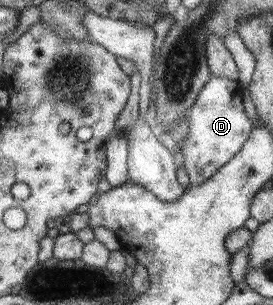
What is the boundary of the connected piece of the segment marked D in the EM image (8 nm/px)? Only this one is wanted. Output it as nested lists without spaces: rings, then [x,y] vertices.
[[[219,76],[208,78],[188,108],[186,116],[189,127],[187,136],[180,143],[181,167],[188,176],[188,186],[200,187],[219,167],[224,166],[239,152],[256,121],[248,119],[244,113],[239,84],[235,80]]]

